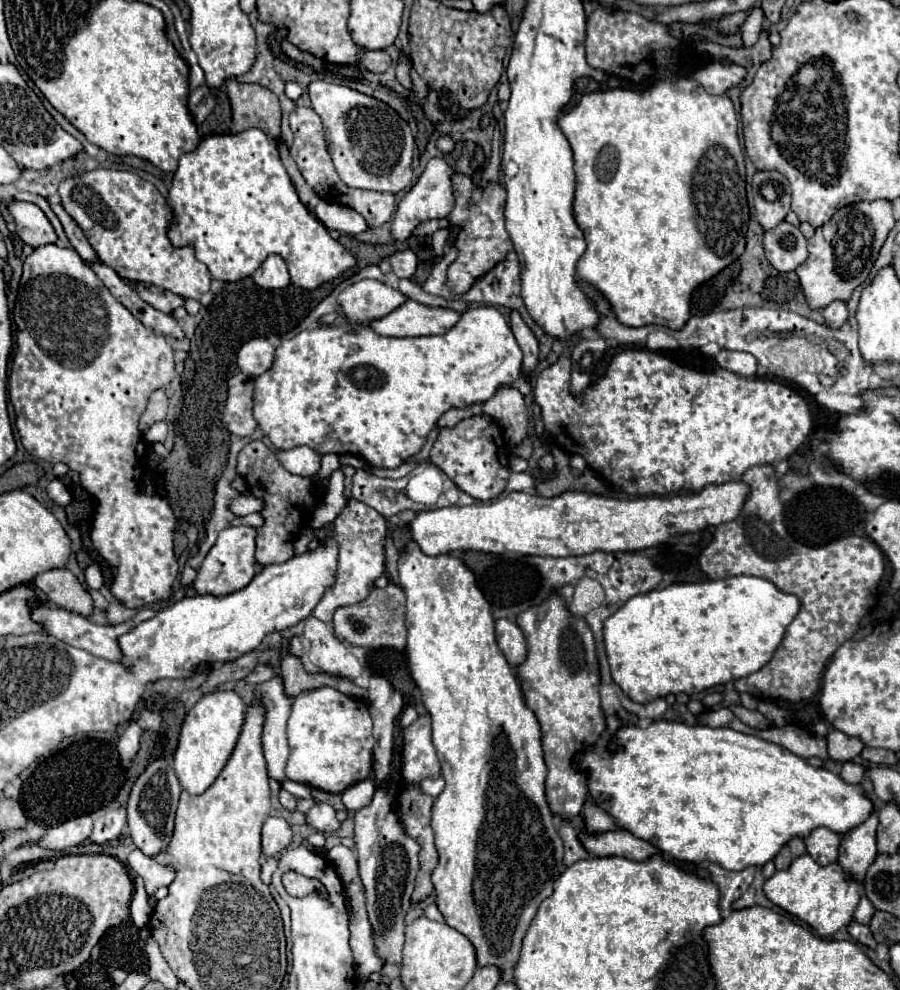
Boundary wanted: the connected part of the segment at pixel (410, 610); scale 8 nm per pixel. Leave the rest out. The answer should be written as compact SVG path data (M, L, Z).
M409 543L407 545L407 553L401 555L399 559L399 583L407 595L407 617L405 617L405 625L407 625L407 657L409 657L409 671L411 677L415 681L415 685L421 689L421 701L427 709L427 713L431 715L431 723L433 723L433 745L437 749L437 757L441 763L441 775L445 779L445 789L437 795L435 803L433 803L433 817L431 817L431 827L435 833L435 847L439 853L439 861L437 867L431 873L431 883L435 887L435 903L445 919L445 923L453 929L457 929L459 933L463 933L471 945L475 947L477 953L477 965L479 967L497 967L501 973L509 973L513 971L513 967L519 961L519 953L521 953L521 941L523 935L531 923L531 919L537 913L537 907L543 899L547 899L553 891L553 881L555 877L561 873L561 859L563 859L563 841L555 829L553 823L553 813L549 809L549 803L545 799L545 775L547 775L547 767L543 763L543 751L541 751L541 729L539 729L539 721L535 719L533 711L525 705L523 701L523 693L521 687L505 659L505 655L501 653L501 649L497 647L495 641L495 621L493 615L489 611L489 603L483 597L483 593L479 591L473 573L461 563L461 559L451 557L451 555L439 555L439 557L427 557L419 551L417 543Z

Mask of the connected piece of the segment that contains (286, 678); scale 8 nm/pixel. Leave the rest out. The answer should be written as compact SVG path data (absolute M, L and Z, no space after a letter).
M293 655L283 657L281 677L283 677L283 687L285 687L287 697L297 697L303 691L313 691L319 687L333 687L333 689L349 695L349 697L361 697L363 699L363 695L365 695L365 689L355 687L347 679L339 679L333 675L309 675L309 673L305 673L301 661Z

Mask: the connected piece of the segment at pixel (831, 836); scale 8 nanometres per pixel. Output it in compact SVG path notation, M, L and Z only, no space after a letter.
M813 831L805 837L807 853L819 863L827 865L837 859L837 849L841 843L841 835L835 831Z

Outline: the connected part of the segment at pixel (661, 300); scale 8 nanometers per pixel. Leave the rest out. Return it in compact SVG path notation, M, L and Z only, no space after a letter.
M675 77L663 79L647 87L643 93L629 91L629 89L599 89L587 93L579 99L579 103L567 111L557 121L559 129L565 133L567 141L571 143L573 157L575 157L575 175L577 175L577 189L575 189L575 221L581 227L587 251L577 261L577 273L581 279L597 287L607 301L611 303L617 319L629 327L641 325L663 325L669 329L681 329L683 323L689 319L689 295L695 287L703 281L715 277L723 271L729 263L733 263L745 249L745 233L749 221L749 207L745 195L745 161L743 151L737 139L737 117L729 95L709 95L699 81L693 77Z

